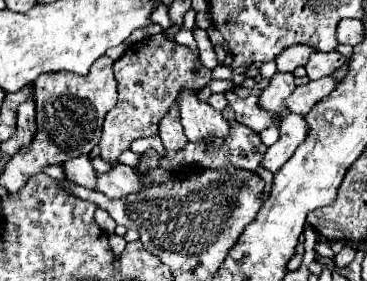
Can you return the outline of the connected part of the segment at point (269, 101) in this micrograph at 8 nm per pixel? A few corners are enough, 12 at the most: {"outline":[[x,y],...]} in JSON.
{"outline":[[274,73],[260,93],[260,107],[278,117],[288,113],[294,93],[292,73]]}

